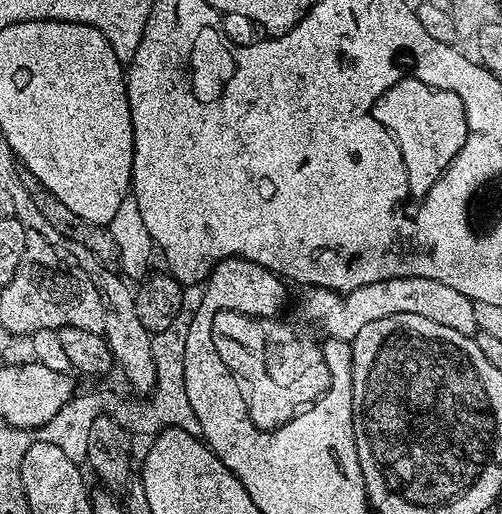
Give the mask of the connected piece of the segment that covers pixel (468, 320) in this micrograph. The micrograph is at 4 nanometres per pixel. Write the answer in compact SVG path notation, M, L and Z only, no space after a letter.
M385 277L381 283L369 283L355 287L349 294L355 300L355 309L347 306L348 298L337 296L331 289L312 288L311 293L303 301L303 313L311 321L316 321L328 338L351 341L365 327L365 323L373 323L377 319L385 319L389 315L425 315L425 319L433 319L433 323L441 323L441 327L453 327L453 331L461 331L461 335L474 337L477 332L477 315L473 315L475 302L461 291L453 287L445 287L445 283L437 283L437 279L421 279L420 277Z

